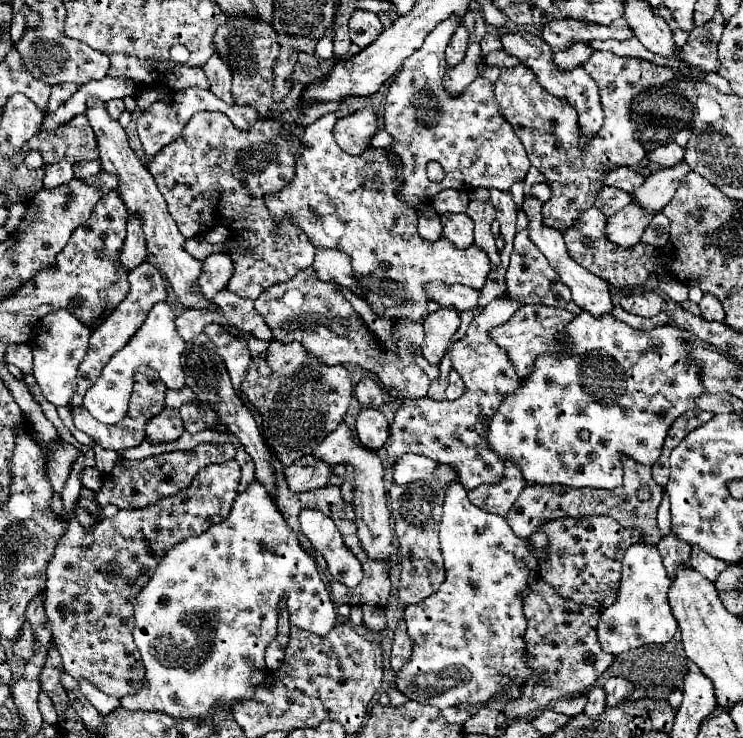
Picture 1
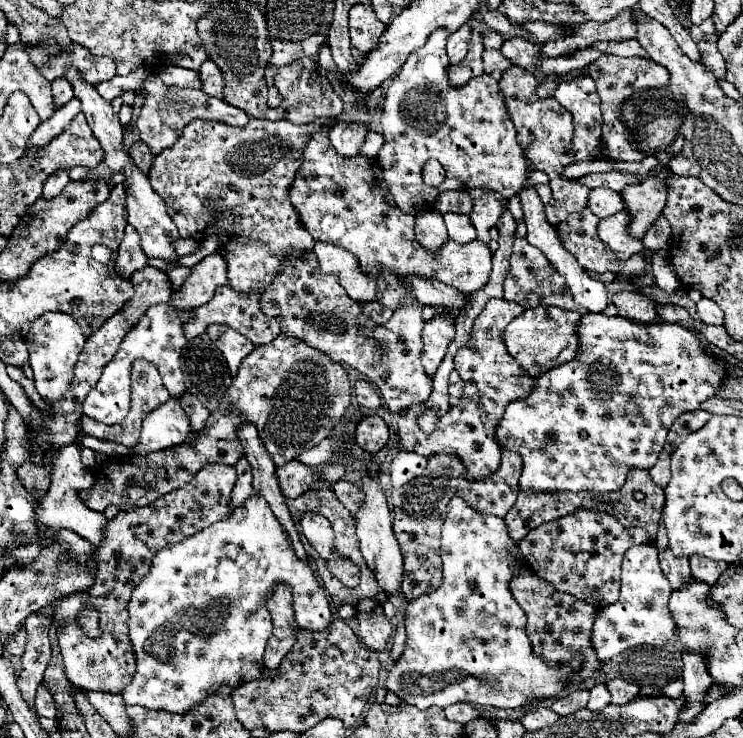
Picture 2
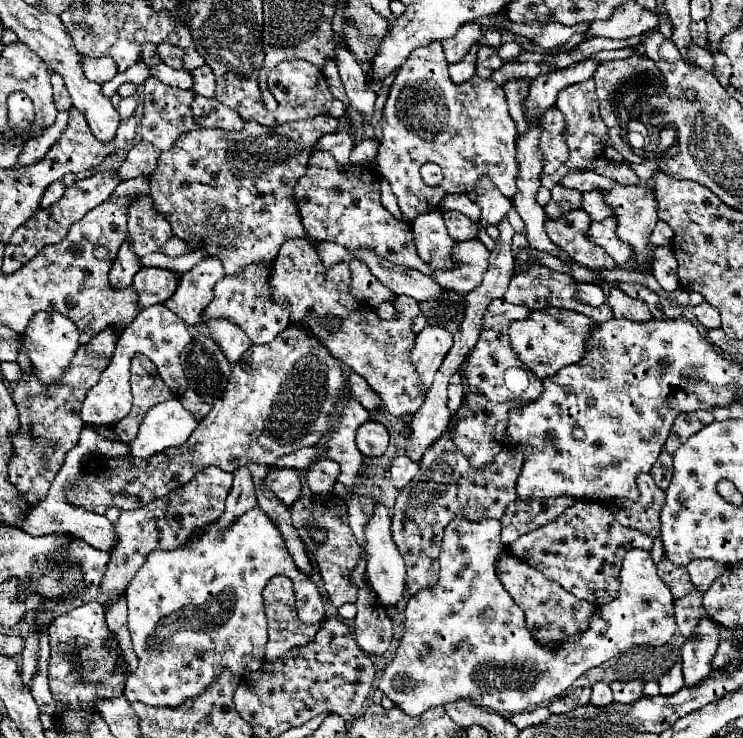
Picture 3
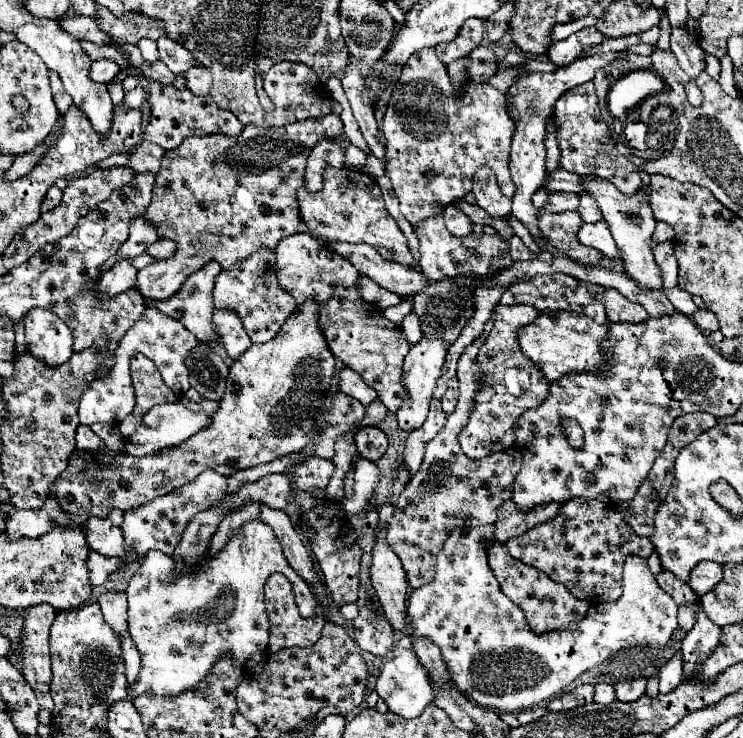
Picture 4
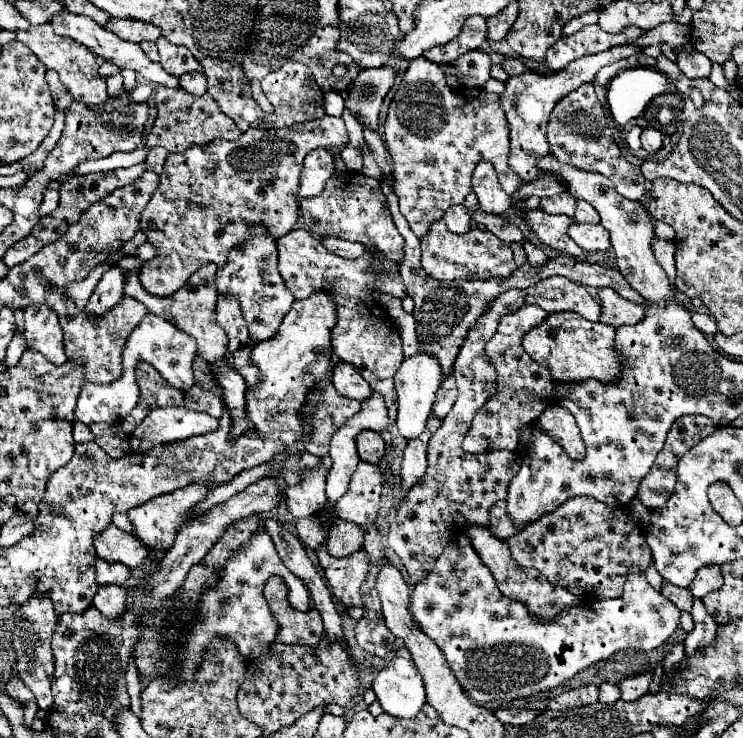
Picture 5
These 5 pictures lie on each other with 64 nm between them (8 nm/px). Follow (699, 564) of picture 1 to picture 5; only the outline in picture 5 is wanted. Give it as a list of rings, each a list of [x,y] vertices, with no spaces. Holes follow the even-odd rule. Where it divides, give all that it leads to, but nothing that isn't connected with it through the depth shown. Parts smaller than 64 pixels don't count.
[[[702,566],[698,568],[692,584],[690,584],[690,592],[694,594],[694,598],[704,598],[708,592],[714,592],[722,586],[722,574],[720,574],[720,566]]]

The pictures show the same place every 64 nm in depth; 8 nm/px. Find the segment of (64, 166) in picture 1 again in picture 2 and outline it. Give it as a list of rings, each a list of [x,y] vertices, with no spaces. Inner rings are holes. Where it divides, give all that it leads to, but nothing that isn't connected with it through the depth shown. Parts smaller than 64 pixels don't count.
[[[58,170],[58,172],[50,174],[50,176],[46,178],[46,182],[44,182],[44,192],[42,192],[42,196],[44,196],[44,198],[54,198],[54,196],[58,196],[58,194],[66,188],[68,182],[70,182],[68,170]]]

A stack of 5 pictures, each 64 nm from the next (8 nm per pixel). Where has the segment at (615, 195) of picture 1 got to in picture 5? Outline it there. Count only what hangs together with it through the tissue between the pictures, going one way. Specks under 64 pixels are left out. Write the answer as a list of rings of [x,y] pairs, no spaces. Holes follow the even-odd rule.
[[[578,200],[574,218],[576,218],[576,222],[580,222],[580,224],[582,224],[582,222],[588,222],[588,224],[598,224],[598,222],[600,222],[598,212],[594,210],[594,206],[590,206],[590,204],[584,202],[584,200]]]

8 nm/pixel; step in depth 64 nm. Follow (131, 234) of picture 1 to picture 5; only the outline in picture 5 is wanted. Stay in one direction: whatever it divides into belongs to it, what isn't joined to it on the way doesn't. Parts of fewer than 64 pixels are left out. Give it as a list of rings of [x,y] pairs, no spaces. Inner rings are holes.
[[[118,266],[110,268],[110,270],[100,278],[96,290],[92,292],[92,296],[90,296],[88,304],[86,304],[86,308],[90,308],[88,312],[100,316],[100,314],[108,312],[110,306],[118,304],[118,300],[120,300],[122,294],[124,294],[126,276],[128,276],[128,270],[118,268]]]

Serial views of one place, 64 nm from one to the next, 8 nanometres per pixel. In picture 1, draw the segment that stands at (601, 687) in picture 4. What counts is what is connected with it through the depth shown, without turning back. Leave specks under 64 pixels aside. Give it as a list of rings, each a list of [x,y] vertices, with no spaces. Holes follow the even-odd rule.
[[[590,688],[590,692],[586,696],[588,696],[588,704],[584,708],[584,714],[594,718],[606,708],[606,704],[604,704],[604,690],[602,688]]]

